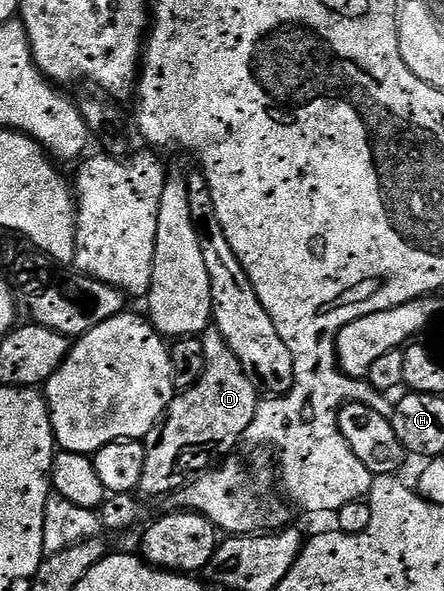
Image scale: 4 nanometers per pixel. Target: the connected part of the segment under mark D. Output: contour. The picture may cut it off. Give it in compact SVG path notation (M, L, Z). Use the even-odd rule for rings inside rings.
M210 327L205 330L201 337L203 343L203 359L205 366L201 377L180 395L174 396L160 422L156 432L151 432L143 438L145 447L145 462L143 463L143 475L139 486L142 498L165 497L176 494L182 485L186 484L187 476L177 466L177 460L184 455L188 449L214 449L217 453L229 453L237 444L242 444L247 427L251 427L251 419L255 419L255 411L259 404L259 390L247 379L243 367L239 367L239 359L231 351L231 347L223 339L219 330Z

